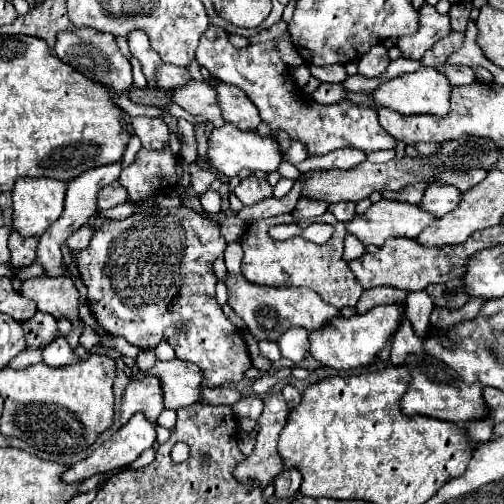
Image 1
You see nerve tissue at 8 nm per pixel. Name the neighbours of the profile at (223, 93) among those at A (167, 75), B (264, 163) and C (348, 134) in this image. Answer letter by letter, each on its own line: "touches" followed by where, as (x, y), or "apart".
A: apart
B: touches (239, 127)
C: touches (246, 95)

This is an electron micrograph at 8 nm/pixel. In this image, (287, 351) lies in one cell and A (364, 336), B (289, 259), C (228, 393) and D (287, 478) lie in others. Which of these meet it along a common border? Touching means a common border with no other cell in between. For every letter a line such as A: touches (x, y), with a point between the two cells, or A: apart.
A: touches (309, 342)
B: apart
C: apart
D: apart

